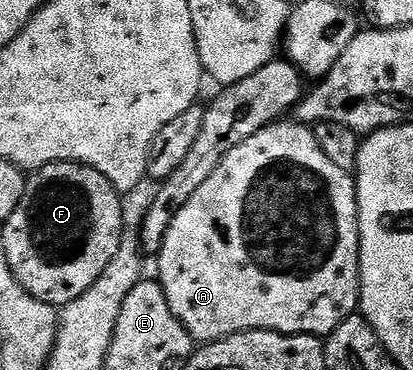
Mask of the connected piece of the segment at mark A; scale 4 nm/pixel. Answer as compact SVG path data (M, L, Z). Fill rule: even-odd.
M282 119L273 125L256 131L244 143L232 147L228 155L208 175L208 180L200 186L200 191L188 199L180 211L176 211L176 219L168 227L168 235L164 235L162 250L156 255L158 274L156 280L162 286L168 299L168 307L172 307L172 315L184 323L184 327L195 342L205 343L224 339L228 335L236 335L240 331L267 329L277 333L311 333L314 337L325 339L330 336L344 319L355 316L360 305L360 286L358 284L358 186L350 173L340 171L324 151L320 151L320 143L316 143L313 128L290 119Z

